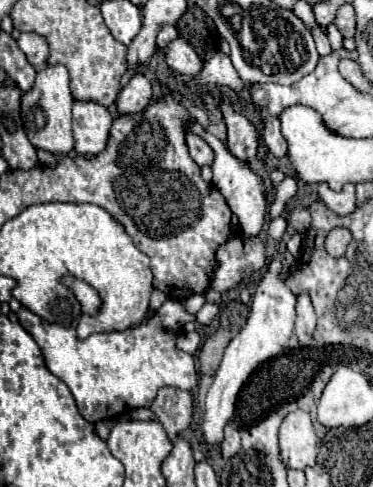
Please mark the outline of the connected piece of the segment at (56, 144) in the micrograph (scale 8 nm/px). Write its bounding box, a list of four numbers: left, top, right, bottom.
[21,65,73,155]

